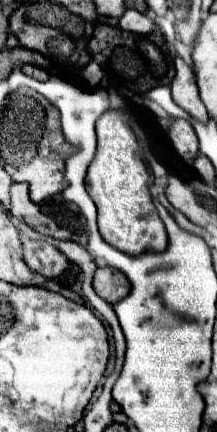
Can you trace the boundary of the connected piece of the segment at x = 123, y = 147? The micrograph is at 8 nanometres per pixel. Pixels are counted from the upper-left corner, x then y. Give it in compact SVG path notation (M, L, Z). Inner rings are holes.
M107 110L99 120L97 120L97 154L87 170L87 192L93 198L97 212L99 212L99 232L101 238L115 246L117 250L129 254L129 256L139 256L147 250L151 252L163 252L167 248L167 232L165 226L159 218L159 212L149 196L149 182L151 182L151 174L149 168L145 166L141 152L139 152L139 144L137 138L133 134L133 130L129 128L129 124L125 122L125 116L119 110Z

